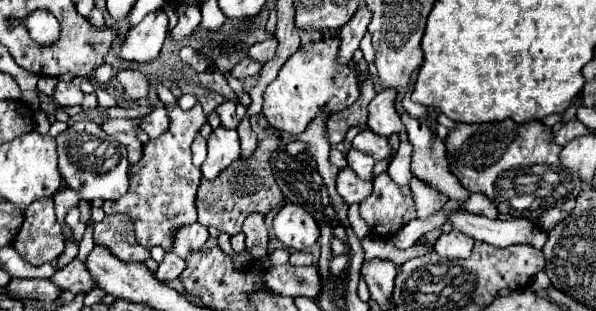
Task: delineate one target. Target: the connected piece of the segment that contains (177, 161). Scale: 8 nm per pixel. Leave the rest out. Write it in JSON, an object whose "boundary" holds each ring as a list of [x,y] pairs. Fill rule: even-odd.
{"boundary":[[[199,102],[191,110],[167,108],[167,112],[171,126],[165,134],[145,144],[143,158],[131,166],[131,184],[127,194],[119,200],[107,200],[103,204],[103,210],[125,212],[131,216],[135,222],[135,238],[141,246],[163,246],[165,252],[171,248],[171,232],[175,228],[197,222],[195,192],[201,182],[201,170],[191,162],[191,142],[207,122]]]}

